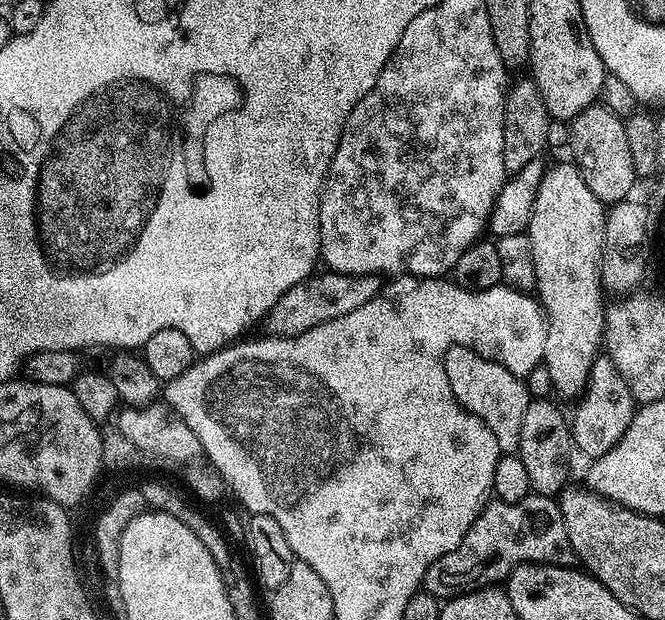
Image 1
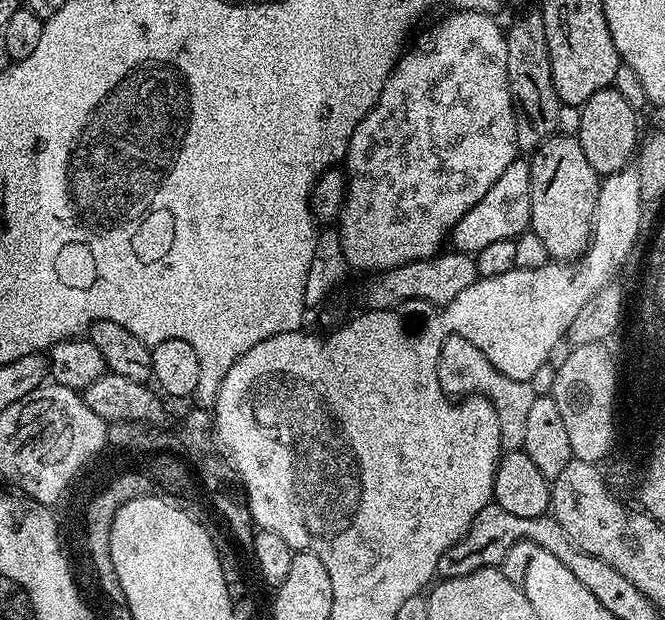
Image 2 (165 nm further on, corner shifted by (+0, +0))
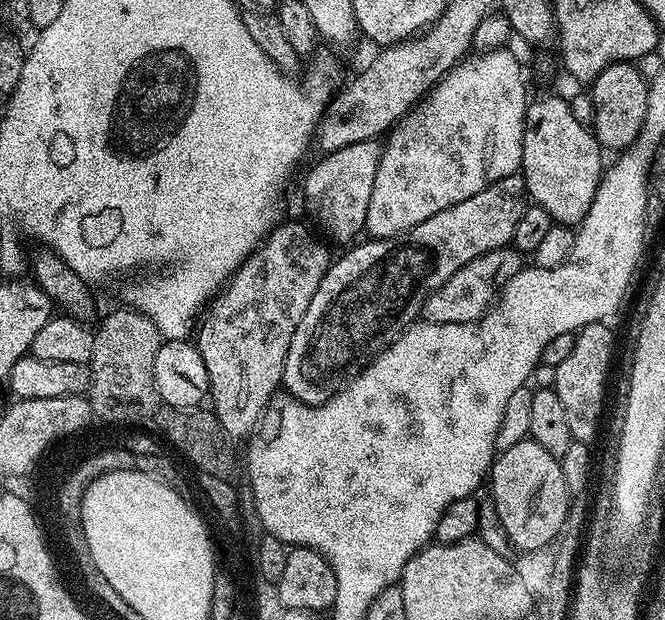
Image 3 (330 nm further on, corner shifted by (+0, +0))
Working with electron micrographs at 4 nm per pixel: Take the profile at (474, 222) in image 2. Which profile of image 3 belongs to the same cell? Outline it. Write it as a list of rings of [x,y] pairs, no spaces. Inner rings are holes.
[[[523,175],[507,176],[478,190],[478,194],[474,194],[474,198],[466,198],[466,202],[458,202],[446,210],[438,210],[434,218],[426,218],[426,222],[406,230],[401,236],[391,236],[385,240],[368,238],[365,239],[365,244],[353,243],[345,256],[340,256],[337,260],[335,257],[329,263],[318,290],[314,290],[314,298],[310,298],[310,306],[306,306],[306,314],[302,314],[298,330],[294,330],[294,338],[290,338],[290,350],[286,354],[282,381],[287,395],[293,400],[301,400],[303,404],[327,402],[330,395],[328,387],[331,386],[332,379],[343,368],[355,369],[369,363],[372,357],[393,344],[411,324],[417,323],[428,295],[436,292],[438,286],[442,286],[442,282],[450,278],[450,274],[462,270],[466,262],[490,250],[509,247],[514,226],[518,226],[518,218],[522,218],[524,209],[529,204],[530,197]]]

